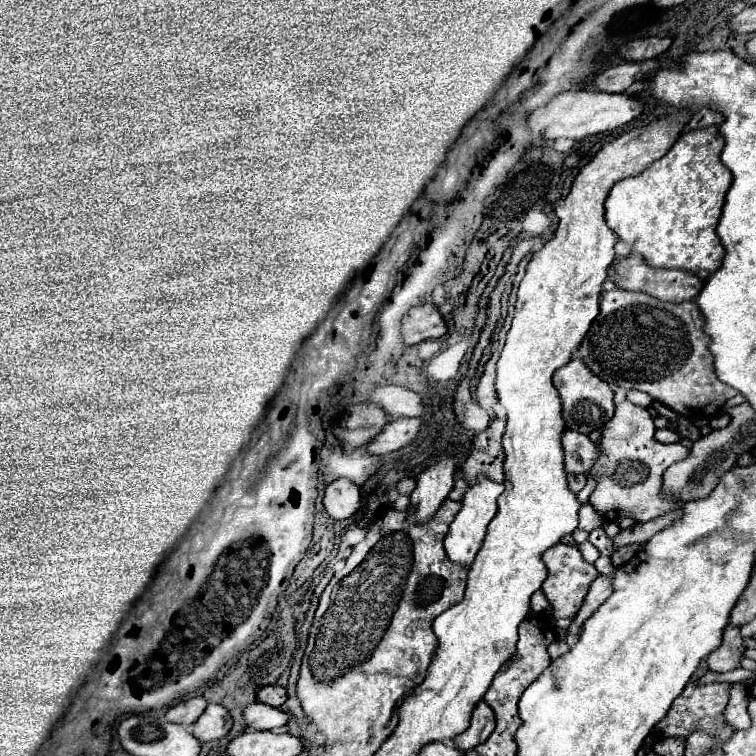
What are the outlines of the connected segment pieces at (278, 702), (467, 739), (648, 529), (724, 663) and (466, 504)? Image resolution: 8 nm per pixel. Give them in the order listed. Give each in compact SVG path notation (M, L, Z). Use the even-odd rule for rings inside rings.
M269 685L269 687L263 687L257 693L257 697L259 697L259 701L263 701L271 707L281 707L287 701L287 689L281 685Z
M479 701L475 705L473 717L471 717L471 725L465 733L457 735L453 741L461 751L469 751L473 747L477 747L479 743L483 743L495 729L495 713L491 707L487 707L485 701Z
M677 509L677 511L673 511L673 513L665 515L665 517L659 517L657 521L653 519L653 521L647 521L647 523L635 523L631 529L625 529L625 531L621 531L621 533L617 535L617 537L613 539L613 545L615 545L615 549L619 549L619 547L623 547L623 545L643 543L643 541L647 541L651 535L655 535L657 531L661 531L663 527L671 525L673 521L677 521L679 515L681 515L681 509Z
M729 625L723 631L723 645L719 647L719 651L713 651L707 657L707 663L709 663L711 671L727 673L727 671L733 671L739 667L739 663L743 659L743 651L745 651L745 645L743 645L741 631Z
M483 479L483 483L471 485L465 491L463 501L461 501L463 507L457 513L455 521L449 527L449 533L445 537L445 551L447 551L447 555L451 557L453 563L459 563L463 567L469 567L473 563L473 559L475 559L475 555L481 549L481 543L485 539L487 525L491 523L491 519L497 513L497 497L501 493L503 493L503 485L501 483L495 483L495 481L489 481L489 479Z

